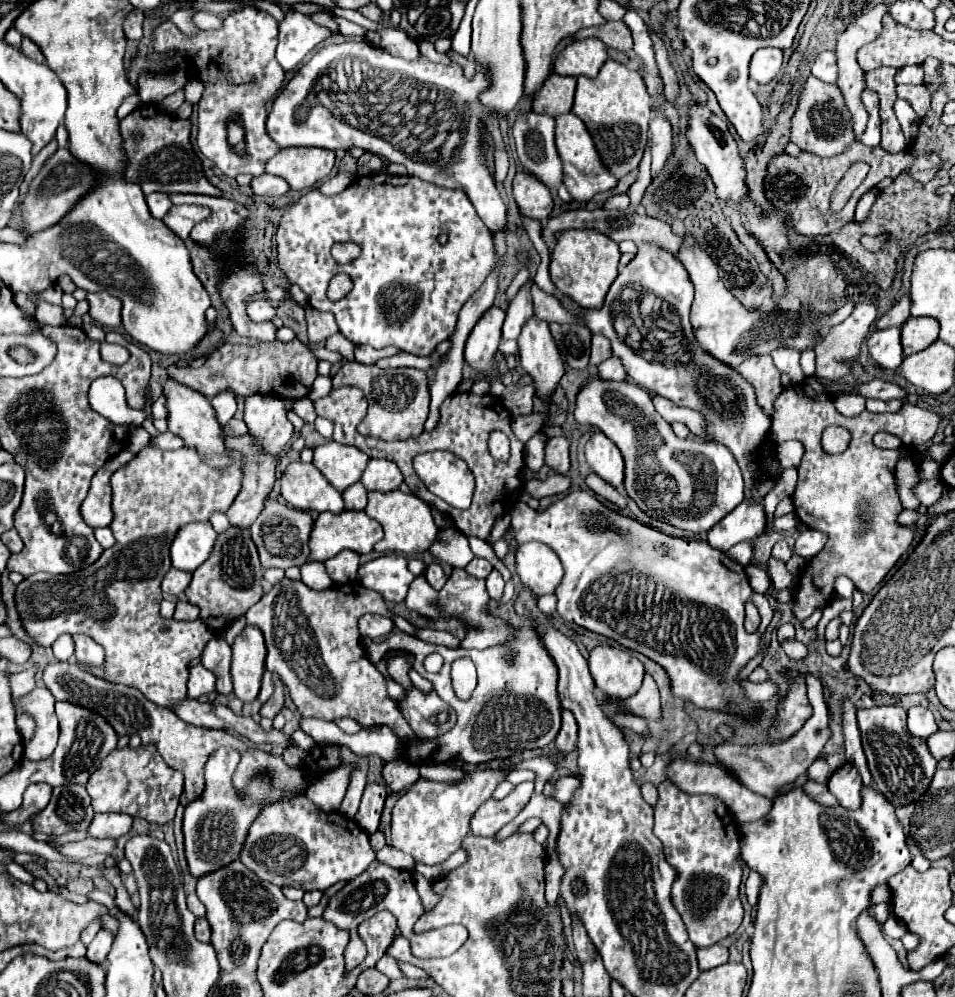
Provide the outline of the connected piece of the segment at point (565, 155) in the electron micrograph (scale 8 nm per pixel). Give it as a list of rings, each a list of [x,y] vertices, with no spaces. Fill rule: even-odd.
[[[564,113],[556,117],[556,149],[564,167],[564,185],[574,201],[584,203],[590,201],[596,193],[616,187],[618,179],[606,171],[606,167],[598,159],[598,151],[594,151],[594,141],[590,139],[590,133],[574,113]]]

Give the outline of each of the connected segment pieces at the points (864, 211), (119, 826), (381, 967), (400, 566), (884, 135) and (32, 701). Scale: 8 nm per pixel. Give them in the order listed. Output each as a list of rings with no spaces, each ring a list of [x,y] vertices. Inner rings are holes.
[[[877,188],[872,189],[870,193],[862,195],[860,201],[858,201],[858,205],[856,205],[856,219],[858,219],[858,221],[864,221],[864,219],[866,219],[866,215],[868,215],[868,211],[870,211],[876,195],[878,195]]]
[[[100,813],[100,815],[94,815],[88,827],[88,835],[96,839],[118,839],[130,831],[130,825],[132,825],[130,815]]]
[[[384,955],[378,963],[376,963],[376,969],[378,971],[382,971],[386,977],[390,977],[390,979],[402,979],[404,977],[404,973],[400,971],[400,967],[398,967],[398,961],[394,959],[394,957],[390,957],[390,955]]]
[[[398,553],[372,559],[358,569],[358,581],[368,589],[378,591],[390,603],[406,599],[412,579],[414,575],[408,571],[406,557]]]
[[[893,109],[881,113],[881,142],[880,146],[890,153],[898,153],[906,149],[906,139],[902,127],[898,122]]]
[[[36,687],[28,695],[12,699],[12,703],[18,711],[28,713],[36,723],[32,739],[24,746],[24,757],[26,759],[50,757],[58,741],[58,719],[54,715],[54,697],[50,695],[50,691],[46,691],[46,687]]]

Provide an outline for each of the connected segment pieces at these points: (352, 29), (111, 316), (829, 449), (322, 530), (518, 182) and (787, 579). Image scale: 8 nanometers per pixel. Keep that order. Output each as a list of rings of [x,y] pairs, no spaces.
[[[334,16],[336,23],[338,23],[338,31],[342,33],[342,35],[366,35],[366,29],[364,27],[360,27],[360,25],[356,25],[356,23],[352,23],[352,21],[346,21],[346,19],[342,19],[342,17]]]
[[[88,293],[88,303],[90,303],[90,317],[102,325],[102,327],[110,327],[116,329],[120,327],[120,309],[122,303],[118,297],[108,295],[108,293]]]
[[[828,427],[822,433],[821,443],[827,453],[842,453],[849,445],[851,436],[843,427]]]
[[[342,511],[342,513],[320,513],[314,521],[312,533],[310,533],[310,561],[326,561],[334,557],[336,553],[350,549],[356,553],[370,553],[374,543],[382,539],[382,525],[374,519],[370,519],[364,511]]]
[[[518,171],[514,177],[514,199],[522,215],[532,219],[546,219],[552,211],[552,195],[534,175]]]
[[[770,557],[770,561],[768,561],[768,573],[770,573],[772,581],[774,581],[776,591],[792,589],[794,583],[796,583],[796,575],[788,573],[786,567],[784,567],[784,563],[778,561],[778,559],[774,559],[774,557]]]

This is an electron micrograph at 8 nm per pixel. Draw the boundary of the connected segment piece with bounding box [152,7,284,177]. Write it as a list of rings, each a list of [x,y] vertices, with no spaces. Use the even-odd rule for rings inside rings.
[[[244,7],[240,11],[230,13],[224,17],[224,23],[216,31],[200,31],[194,35],[184,35],[172,21],[166,21],[158,25],[152,31],[152,45],[158,53],[174,51],[178,53],[192,71],[196,71],[196,79],[204,85],[204,93],[198,103],[198,149],[200,153],[210,159],[224,175],[236,177],[238,173],[250,173],[250,175],[262,175],[264,163],[272,155],[278,153],[278,145],[266,135],[266,117],[268,117],[268,103],[280,93],[284,85],[284,69],[274,59],[274,49],[278,45],[278,21],[256,7]],[[236,121],[244,129],[244,143],[246,151],[244,155],[236,155],[226,139],[226,123]]]

